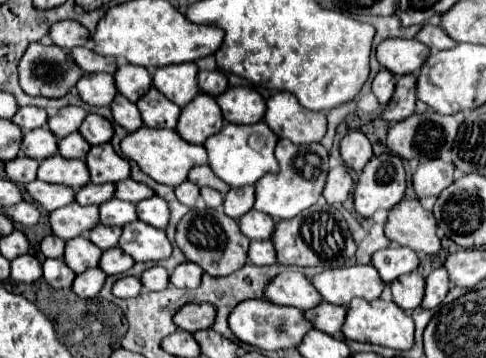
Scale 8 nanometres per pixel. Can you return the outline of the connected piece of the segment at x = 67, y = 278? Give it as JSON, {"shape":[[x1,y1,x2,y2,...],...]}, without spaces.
{"shape":[[45,259,43,279,55,289,71,289,75,273,63,263,63,259]]}

